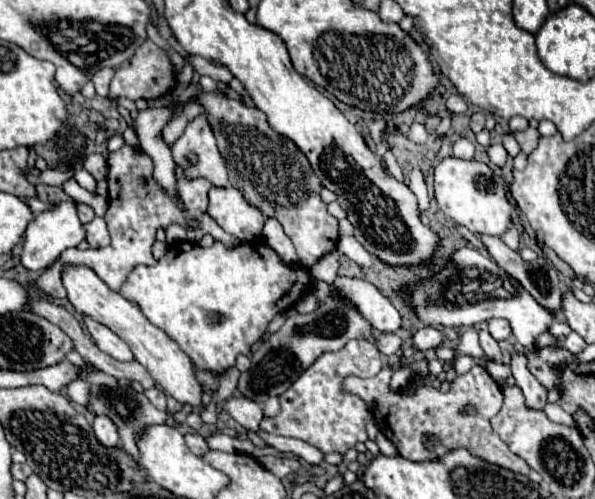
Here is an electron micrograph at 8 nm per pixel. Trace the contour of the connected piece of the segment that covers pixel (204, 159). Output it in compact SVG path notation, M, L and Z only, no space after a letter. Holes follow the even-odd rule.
M198 115L192 123L188 123L184 135L174 143L172 155L188 179L206 179L214 187L228 185L224 161L204 115ZM188 155L194 155L194 161L190 161Z

